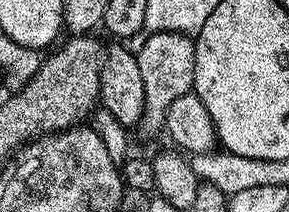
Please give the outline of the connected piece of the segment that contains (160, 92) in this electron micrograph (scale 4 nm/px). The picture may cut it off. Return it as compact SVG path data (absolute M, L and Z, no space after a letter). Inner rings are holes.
M151 33L144 36L142 41L143 46L137 49L145 91L141 129L155 133L166 126L169 107L173 107L174 101L194 90L195 42L186 33Z

